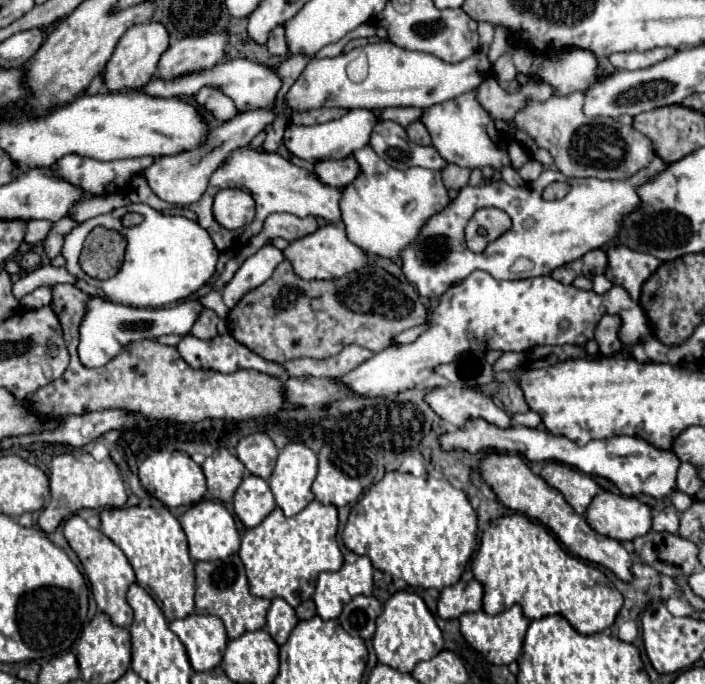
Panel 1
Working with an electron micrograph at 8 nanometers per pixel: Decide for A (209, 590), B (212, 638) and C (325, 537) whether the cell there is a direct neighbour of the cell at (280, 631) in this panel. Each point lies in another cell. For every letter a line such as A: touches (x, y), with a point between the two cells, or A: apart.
A: touches (267, 613)
B: apart
C: touches (285, 600)

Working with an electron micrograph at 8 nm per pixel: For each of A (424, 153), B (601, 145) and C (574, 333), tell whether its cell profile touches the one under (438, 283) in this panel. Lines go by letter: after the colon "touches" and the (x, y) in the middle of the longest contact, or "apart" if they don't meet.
A: apart
B: touches (603, 179)
C: touches (493, 278)

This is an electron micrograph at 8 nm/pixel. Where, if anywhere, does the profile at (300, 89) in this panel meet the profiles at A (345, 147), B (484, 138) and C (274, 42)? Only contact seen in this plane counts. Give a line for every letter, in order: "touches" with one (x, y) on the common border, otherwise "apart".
A: touches (363, 108)
B: touches (449, 99)
C: apart

